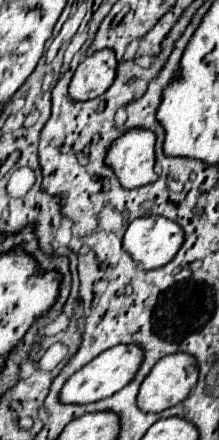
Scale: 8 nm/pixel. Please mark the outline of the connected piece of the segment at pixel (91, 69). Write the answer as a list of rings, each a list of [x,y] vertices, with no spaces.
[[[99,50],[87,56],[71,78],[69,96],[77,102],[85,102],[105,94],[115,80],[115,64],[117,60],[111,50]]]

